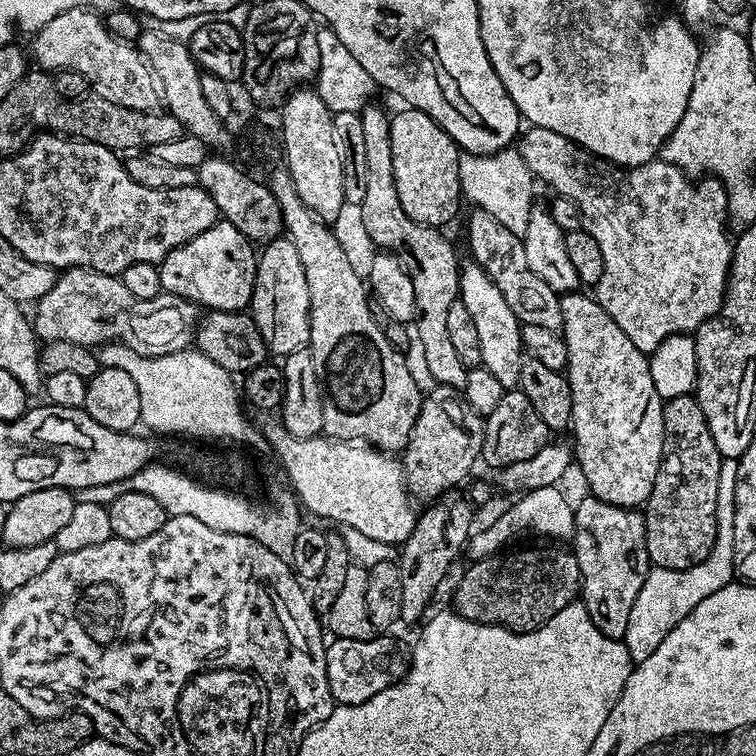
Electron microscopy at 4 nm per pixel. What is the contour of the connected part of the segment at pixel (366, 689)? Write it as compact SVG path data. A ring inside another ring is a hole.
M376 634L370 640L335 638L325 647L326 682L337 705L361 704L403 680L410 667L409 653L404 653L399 642L388 636L391 635Z

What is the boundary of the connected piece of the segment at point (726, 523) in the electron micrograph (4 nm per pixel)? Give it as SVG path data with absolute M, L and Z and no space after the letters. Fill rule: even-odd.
M722 458L719 468L718 510L716 511L716 541L710 554L698 566L690 566L686 570L666 570L649 567L646 582L642 582L642 590L638 590L638 598L634 598L634 607L630 609L630 623L626 625L623 642L630 654L633 665L646 662L658 646L666 639L666 634L703 602L710 594L718 594L726 585L733 583L736 576L734 562L734 494L737 486L739 460Z

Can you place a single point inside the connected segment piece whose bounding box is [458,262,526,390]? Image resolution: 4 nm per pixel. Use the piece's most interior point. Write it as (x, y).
(498, 327)

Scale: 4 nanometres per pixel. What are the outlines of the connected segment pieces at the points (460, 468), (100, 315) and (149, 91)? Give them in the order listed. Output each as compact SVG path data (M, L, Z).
M441 384L427 389L420 401L418 418L414 422L414 430L410 434L408 444L402 450L405 486L413 501L432 502L445 494L451 493L455 484L460 484L472 472L472 467L480 460L482 438L484 437L484 420L465 402L457 389Z
M69 268L57 275L54 286L41 300L35 301L34 331L41 341L61 340L85 346L103 346L113 342L124 344L143 356L161 356L180 352L195 341L202 312L191 300L161 291L154 298L134 298L130 290L115 276L93 272L91 268Z
M71 8L58 18L50 18L31 37L31 55L41 69L49 73L77 72L94 86L95 95L106 98L112 104L129 108L135 112L151 113L155 104L159 105L162 93L158 81L148 67L147 60L140 54L135 43L114 38L104 25L104 16L91 8Z

